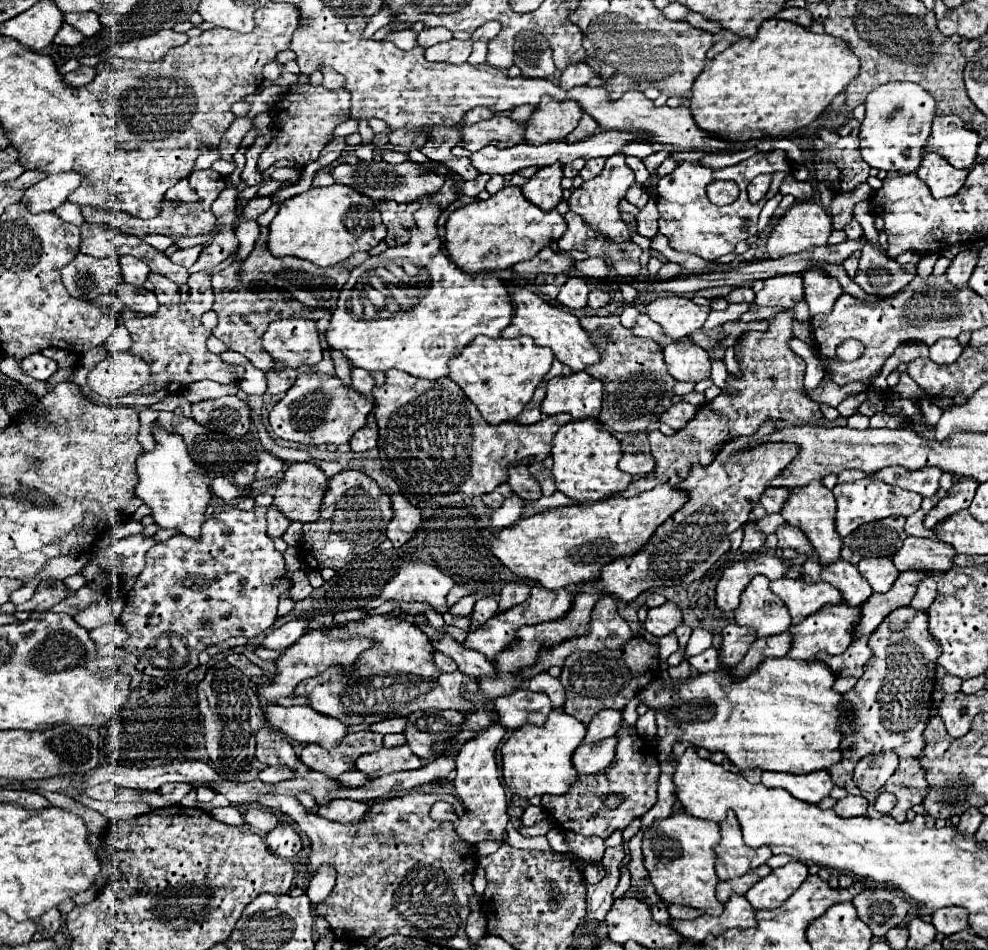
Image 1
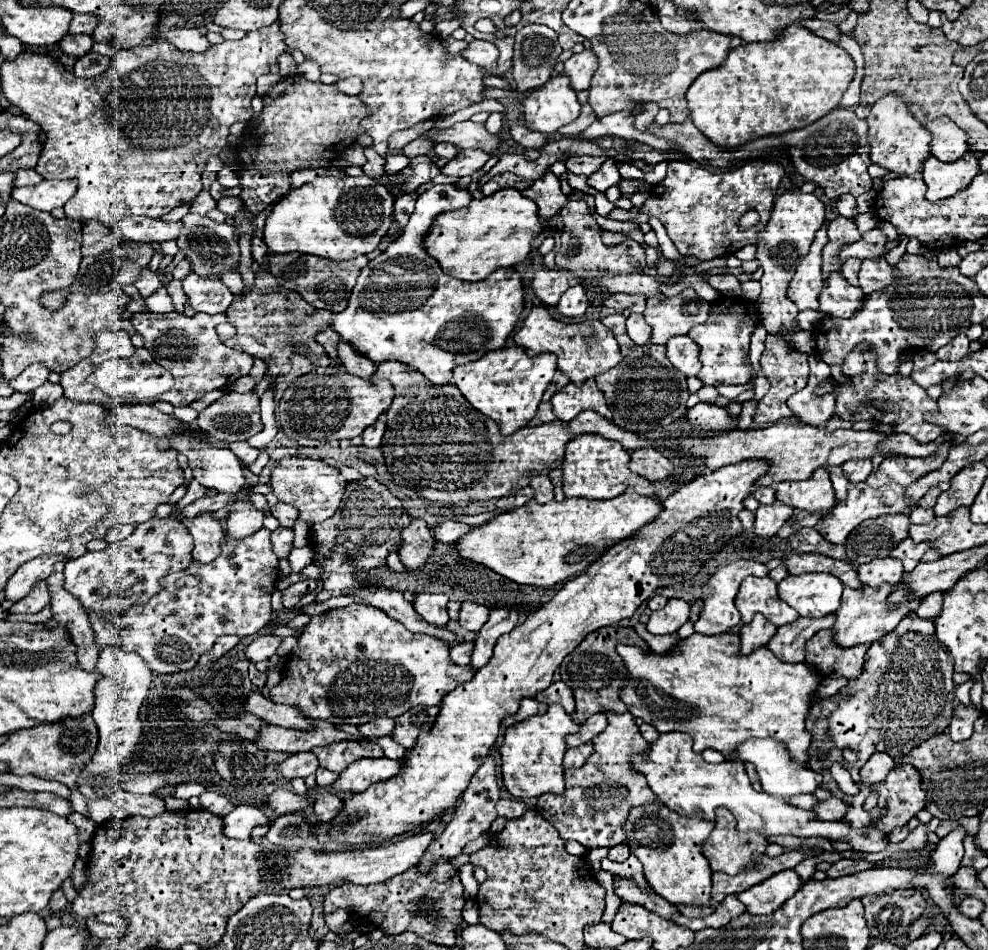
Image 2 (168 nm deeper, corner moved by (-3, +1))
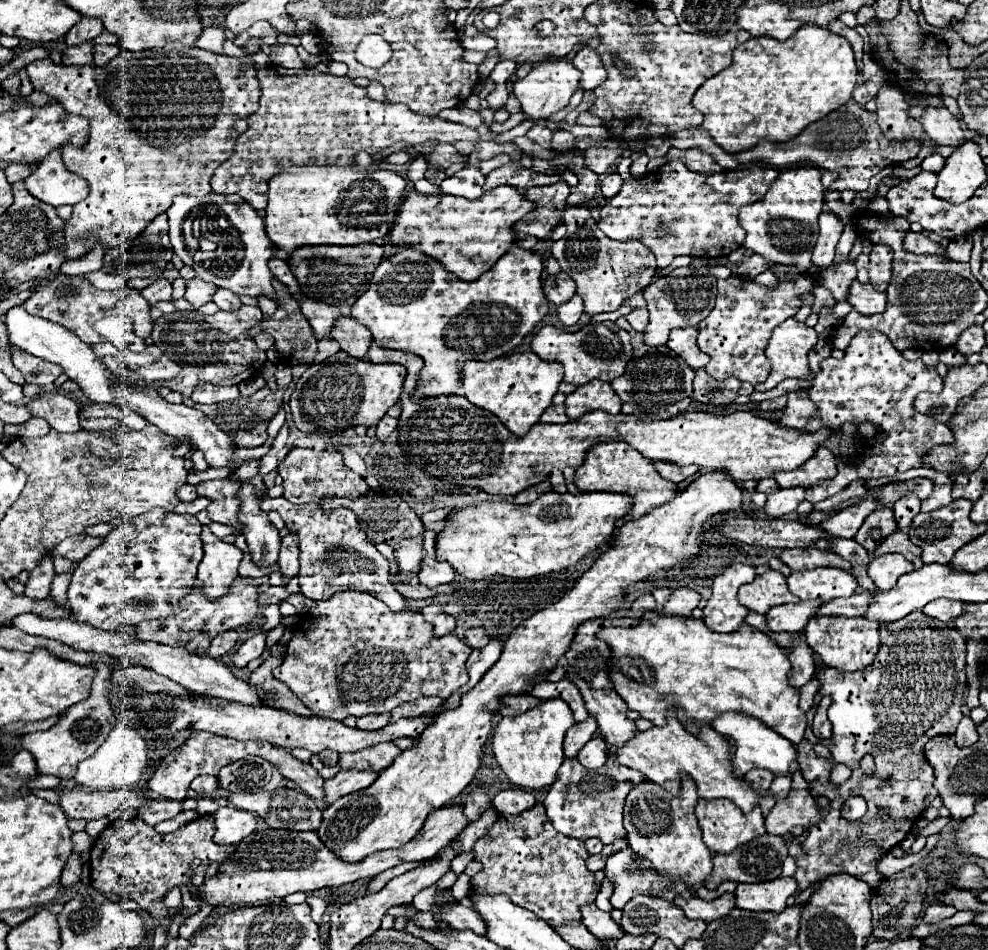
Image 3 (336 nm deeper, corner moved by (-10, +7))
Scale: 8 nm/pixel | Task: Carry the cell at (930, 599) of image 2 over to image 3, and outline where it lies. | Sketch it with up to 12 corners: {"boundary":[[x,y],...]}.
{"boundary":[[948,598],[932,600],[922,612],[950,622],[964,612],[964,604]]}

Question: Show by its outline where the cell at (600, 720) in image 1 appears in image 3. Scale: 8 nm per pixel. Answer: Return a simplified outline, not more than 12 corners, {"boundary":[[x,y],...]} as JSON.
{"boundary":[[592,716],[568,728],[564,756],[576,752],[598,732]]}

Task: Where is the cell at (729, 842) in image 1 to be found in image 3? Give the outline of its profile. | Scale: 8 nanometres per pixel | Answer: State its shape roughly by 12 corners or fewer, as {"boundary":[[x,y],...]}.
{"boundary":[[732,800],[696,804],[712,854],[766,834],[760,806],[744,814]]}

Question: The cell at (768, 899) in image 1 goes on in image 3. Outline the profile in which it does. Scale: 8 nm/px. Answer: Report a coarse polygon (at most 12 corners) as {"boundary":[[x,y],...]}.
{"boundary":[[796,882],[738,884],[736,908],[782,912]]}

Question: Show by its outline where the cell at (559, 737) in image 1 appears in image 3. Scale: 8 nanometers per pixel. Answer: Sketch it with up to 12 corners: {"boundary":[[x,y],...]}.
{"boundary":[[542,700],[500,718],[492,750],[510,782],[552,786],[572,710]]}

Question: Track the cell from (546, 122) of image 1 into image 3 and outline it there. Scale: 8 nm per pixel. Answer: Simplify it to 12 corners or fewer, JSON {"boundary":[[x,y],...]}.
{"boundary":[[568,60],[536,62],[514,82],[528,118],[568,106],[580,70]]}

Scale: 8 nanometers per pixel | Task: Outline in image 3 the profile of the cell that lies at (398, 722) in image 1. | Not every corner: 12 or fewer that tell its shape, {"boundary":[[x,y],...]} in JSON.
{"boundary":[[390,714],[362,716],[360,730],[380,730],[390,722]]}

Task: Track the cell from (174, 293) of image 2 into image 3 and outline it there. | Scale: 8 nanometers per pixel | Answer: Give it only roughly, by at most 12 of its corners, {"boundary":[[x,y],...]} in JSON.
{"boundary":[[200,278],[186,282],[184,298],[200,308],[210,302],[216,284]]}

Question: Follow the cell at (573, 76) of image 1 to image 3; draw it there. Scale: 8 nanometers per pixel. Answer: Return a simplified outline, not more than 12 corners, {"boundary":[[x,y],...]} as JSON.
{"boundary":[[586,46],[574,56],[580,86],[594,90],[606,80],[598,54]]}

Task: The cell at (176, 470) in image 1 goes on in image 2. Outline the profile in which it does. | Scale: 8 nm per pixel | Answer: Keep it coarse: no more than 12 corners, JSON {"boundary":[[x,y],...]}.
{"boundary":[[211,512],[181,518],[195,558],[211,562],[225,534]]}

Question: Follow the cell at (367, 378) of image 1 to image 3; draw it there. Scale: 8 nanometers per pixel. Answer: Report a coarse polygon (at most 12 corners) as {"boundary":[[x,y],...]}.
{"boundary":[[338,316],[330,336],[344,352],[366,358],[372,334],[354,316]]}

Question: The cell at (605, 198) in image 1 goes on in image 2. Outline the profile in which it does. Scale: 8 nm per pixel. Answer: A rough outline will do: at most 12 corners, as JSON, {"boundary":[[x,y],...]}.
{"boundary":[[583,198],[561,210],[559,268],[579,278],[643,272],[645,248],[605,230]]}

